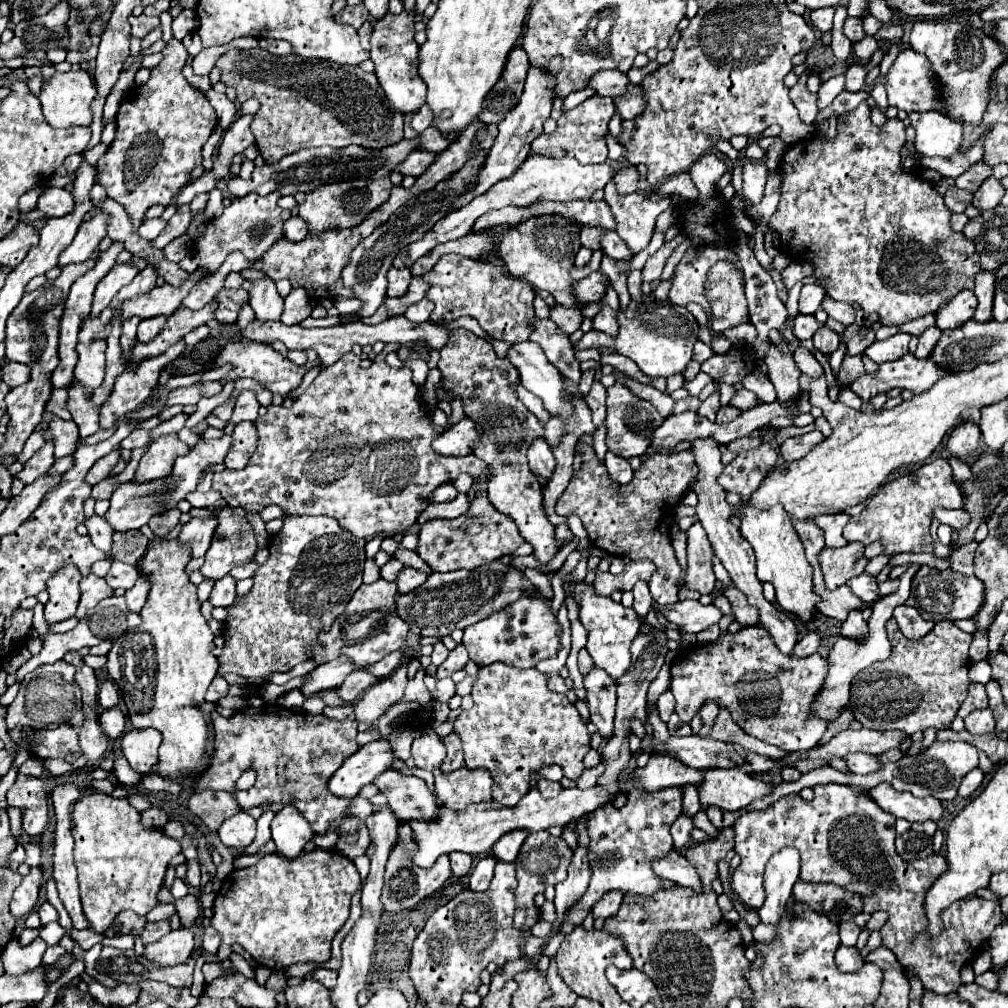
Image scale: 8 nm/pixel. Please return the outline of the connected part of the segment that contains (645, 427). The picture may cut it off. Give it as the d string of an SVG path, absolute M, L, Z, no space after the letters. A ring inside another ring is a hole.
M611 385L607 389L607 447L611 453L621 455L623 459L631 459L631 457L641 457L647 453L647 449L651 447L651 433L663 423L665 419L659 415L657 409L653 409L653 405L649 401L643 401L639 397L635 397L625 385Z

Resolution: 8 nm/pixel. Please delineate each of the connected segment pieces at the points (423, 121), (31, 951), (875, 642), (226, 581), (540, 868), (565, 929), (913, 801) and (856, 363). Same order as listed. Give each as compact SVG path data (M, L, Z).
M423 105L421 109L417 109L417 111L413 113L411 127L413 127L413 129L419 133L419 131L427 129L427 127L431 125L431 121L433 121L433 113L431 113L431 109L427 109L427 105Z
M13 937L7 943L7 947L5 947L3 955L1 955L1 961L5 965L5 973L19 975L19 973L25 973L25 971L31 971L31 969L39 967L41 965L41 957L45 953L45 947L47 947L47 943L41 937L37 937L27 947L21 947L17 937Z
M911 563L909 569L907 569L903 575L897 577L899 589L897 589L895 593L891 593L891 595L887 595L887 597L881 597L881 599L877 599L877 601L873 603L873 613L871 613L871 619L869 619L869 633L863 637L863 641L851 641L851 637L839 635L839 639L835 641L835 645L831 647L831 653L829 653L829 665L831 665L831 667L829 667L829 675L827 675L827 679L825 679L823 691L821 691L821 695L819 695L819 697L815 699L815 703L813 703L815 715L819 715L819 717L823 717L823 719L829 719L829 721L835 719L835 717L839 715L839 709L849 703L849 685L851 685L853 677L855 677L861 669L873 665L875 661L885 661L885 659L891 655L891 641L889 641L889 637L887 637L885 625L887 625L887 621L891 619L893 609L895 609L897 605L905 605L905 601L909 599L909 595L911 595L909 585L911 585L911 579L913 579L913 575L915 575L917 571L919 571L919 563Z
M225 575L223 579L215 581L209 603L213 607L229 607L229 605L233 605L233 601L235 601L235 579Z
M535 831L529 833L525 839L521 853L515 861L517 865L517 881L519 887L515 891L517 895L517 911L515 911L515 927L517 929L531 929L539 921L539 909L534 904L534 898L537 893L543 893L547 885L555 885L567 877L567 869L571 863L573 851L567 847L563 837L553 837L549 831Z
M633 789L627 803L621 809L607 805L585 817L587 833L589 833L589 859L591 859L591 885L587 893L569 909L565 923L561 925L561 933L571 933L583 919L589 915L591 907L609 891L619 889L623 893L653 897L655 891L663 887L663 879L653 873L651 865L665 857L671 851L671 833L669 827L683 813L683 793L681 789L661 789L659 793L641 793Z
M879 783L871 789L865 791L883 811L895 815L895 817L903 817L909 823L915 821L925 821L925 819L933 819L939 821L943 809L941 809L941 801L935 797L913 797L907 791L895 791L891 785L887 783Z
M855 355L855 357L845 357L843 359L843 365L841 365L841 371L837 375L837 385L839 387L847 387L857 375L865 373L865 367L863 367L863 361L861 361L861 355Z

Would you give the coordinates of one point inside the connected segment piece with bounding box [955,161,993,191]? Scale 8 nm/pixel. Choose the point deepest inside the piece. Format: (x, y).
(976, 174)

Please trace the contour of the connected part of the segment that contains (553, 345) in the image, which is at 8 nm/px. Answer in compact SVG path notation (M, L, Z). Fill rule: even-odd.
M537 319L529 341L535 341L543 349L547 359L563 373L565 379L569 379L573 385L579 385L583 373L579 369L579 361L575 359L573 345L551 319Z

